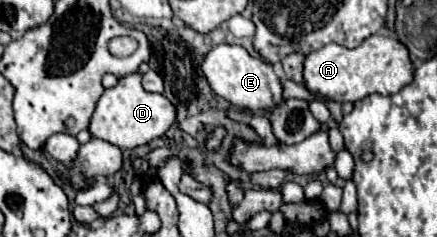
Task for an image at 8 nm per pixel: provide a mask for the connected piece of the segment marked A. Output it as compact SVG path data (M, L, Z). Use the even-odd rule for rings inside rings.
M375 33L353 49L329 43L309 53L303 61L303 81L311 93L317 93L325 99L333 99L337 103L355 103L371 93L397 93L401 87L413 81L413 65L405 45L401 45L397 39Z

